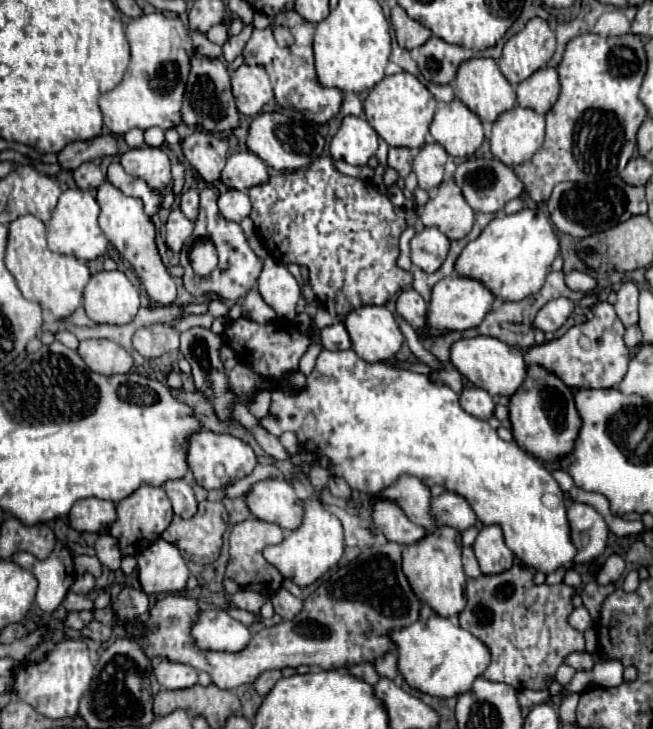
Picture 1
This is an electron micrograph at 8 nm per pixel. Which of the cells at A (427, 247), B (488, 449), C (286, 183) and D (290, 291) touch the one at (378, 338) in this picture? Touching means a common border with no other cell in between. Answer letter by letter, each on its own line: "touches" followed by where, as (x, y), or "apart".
A: apart
B: touches (365, 360)
C: touches (364, 306)
D: apart

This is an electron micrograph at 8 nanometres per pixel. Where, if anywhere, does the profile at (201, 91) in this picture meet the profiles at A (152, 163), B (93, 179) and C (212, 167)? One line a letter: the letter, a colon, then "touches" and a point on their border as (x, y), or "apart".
A: apart
B: apart
C: touches (207, 130)

